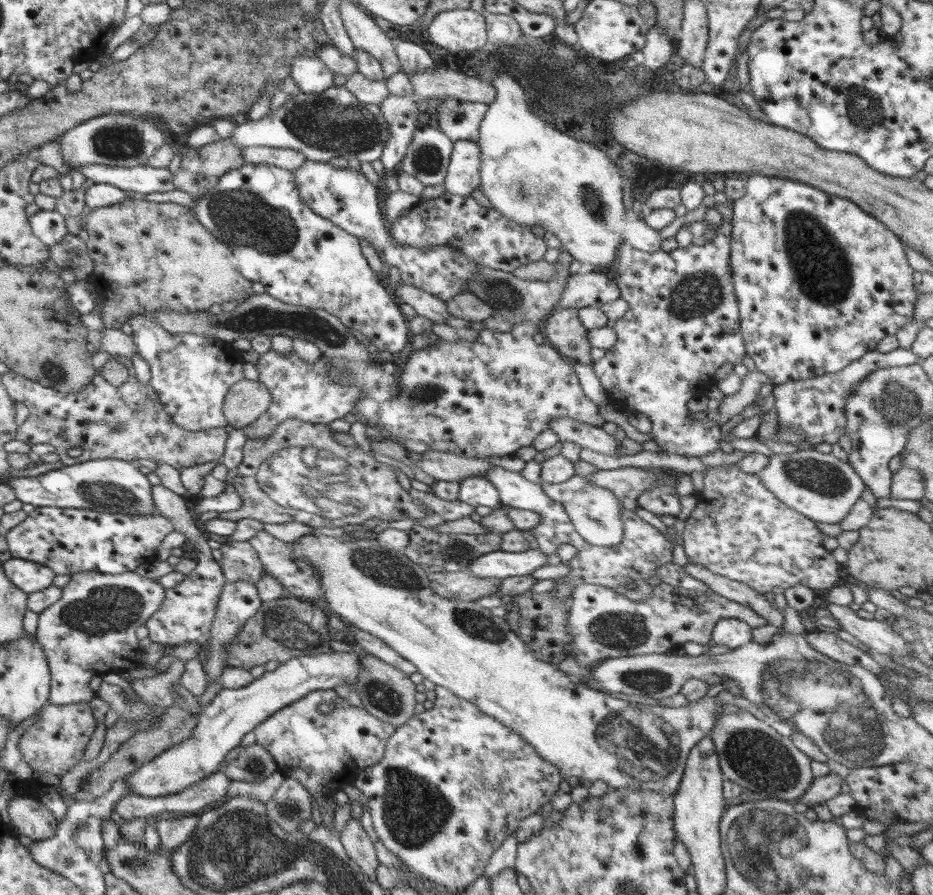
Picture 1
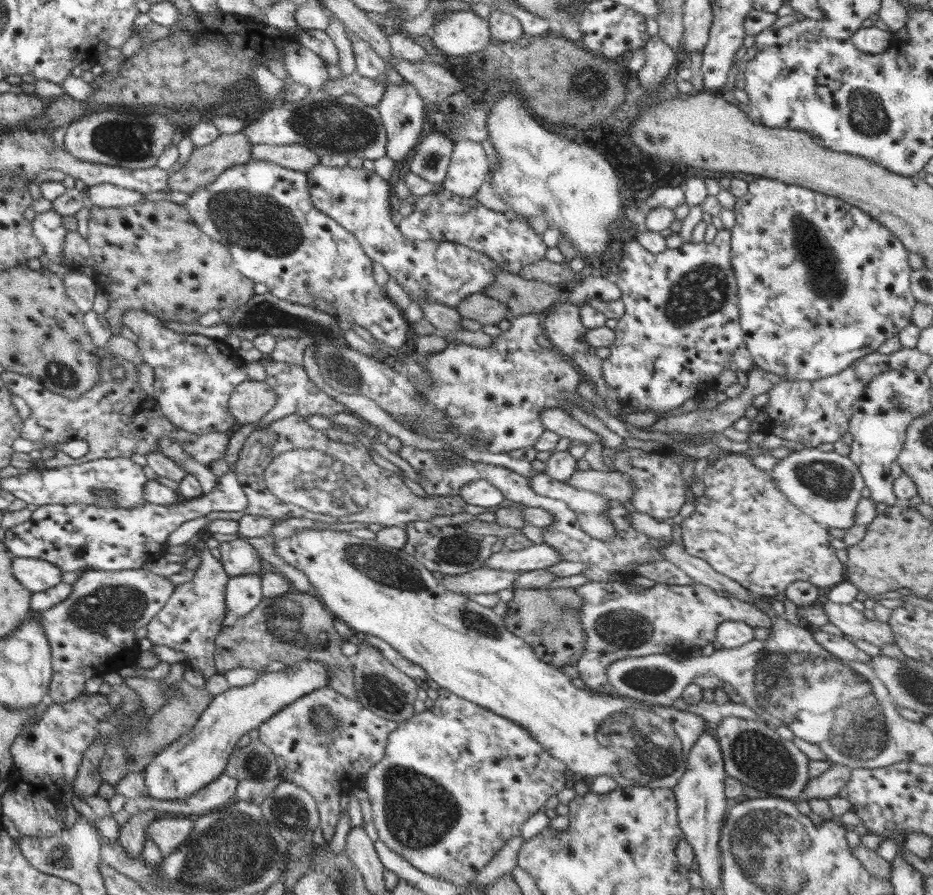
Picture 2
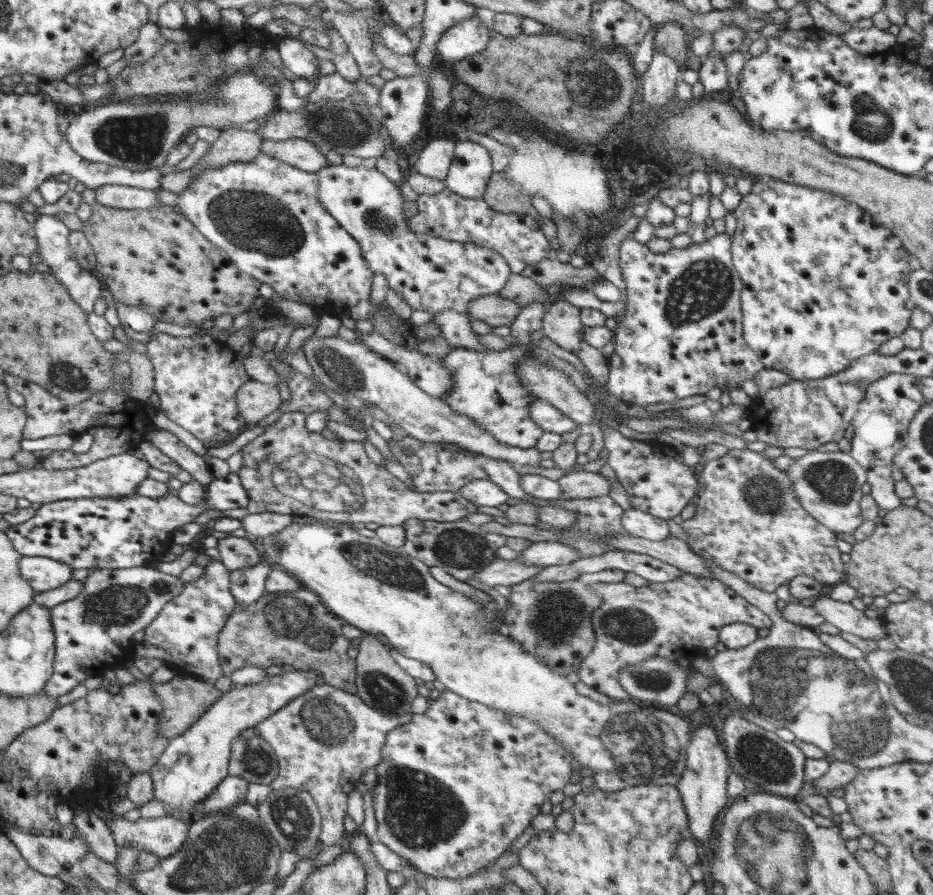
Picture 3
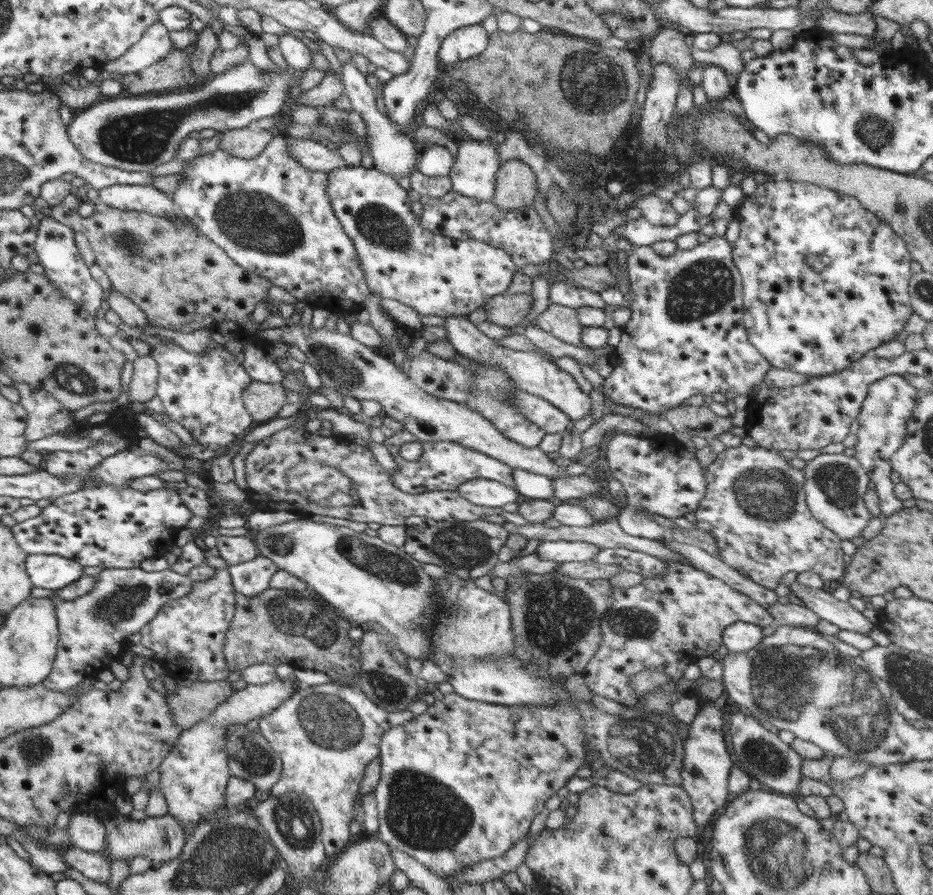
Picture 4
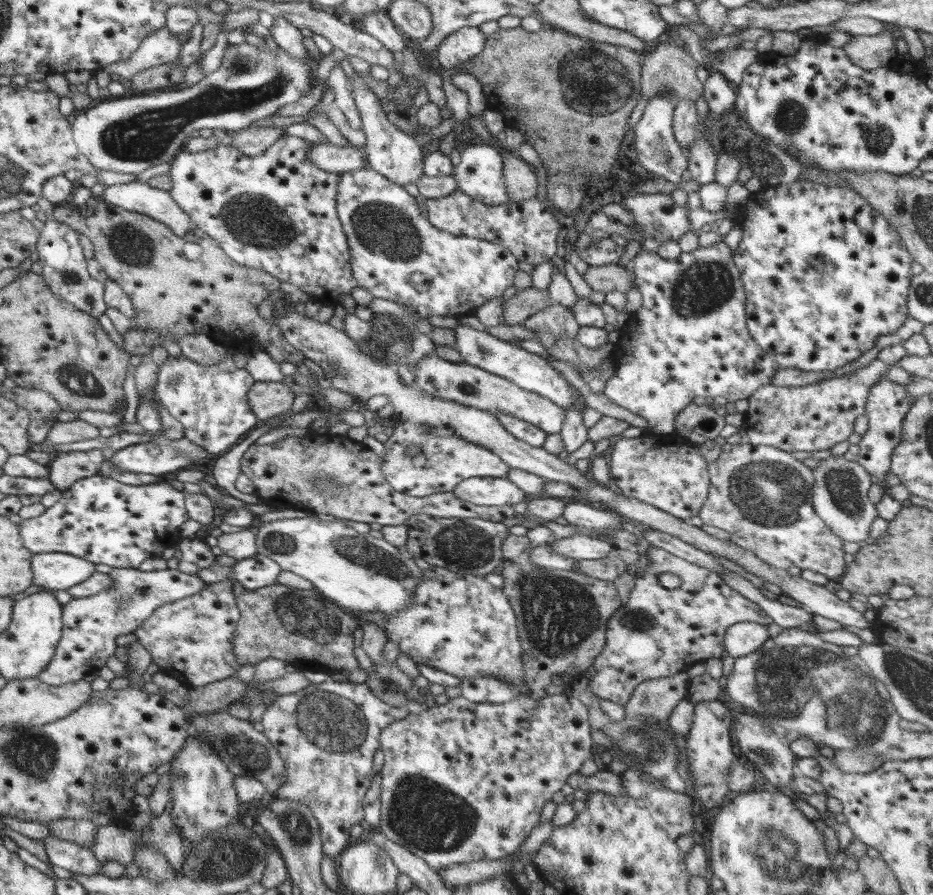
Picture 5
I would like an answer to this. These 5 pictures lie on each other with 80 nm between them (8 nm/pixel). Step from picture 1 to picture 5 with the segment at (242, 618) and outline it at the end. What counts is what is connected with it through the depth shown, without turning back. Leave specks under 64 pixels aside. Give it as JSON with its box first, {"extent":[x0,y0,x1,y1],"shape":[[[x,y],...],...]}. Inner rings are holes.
{"extent":[232,554,280,590],"shape":[[[256,554],[232,567],[232,579],[246,590],[256,590],[276,584],[280,566],[266,555]]]}

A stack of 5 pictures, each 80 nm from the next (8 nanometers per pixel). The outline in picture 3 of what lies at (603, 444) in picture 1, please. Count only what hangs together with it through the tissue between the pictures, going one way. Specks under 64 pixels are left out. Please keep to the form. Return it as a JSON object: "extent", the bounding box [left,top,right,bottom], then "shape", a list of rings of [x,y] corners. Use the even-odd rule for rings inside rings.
{"extent":[529,399,578,435],"shape":[[[534,399],[531,402],[529,415],[546,432],[553,432],[559,435],[564,434],[564,432],[570,432],[578,426],[569,416],[566,416],[543,399]]]}

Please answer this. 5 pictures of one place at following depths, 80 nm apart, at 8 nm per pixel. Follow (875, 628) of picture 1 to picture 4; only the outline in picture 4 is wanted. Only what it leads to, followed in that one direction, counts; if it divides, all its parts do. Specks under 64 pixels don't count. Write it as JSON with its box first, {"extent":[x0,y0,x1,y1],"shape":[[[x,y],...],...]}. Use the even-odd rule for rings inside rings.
{"extent":[791,584,876,636],"shape":[[[791,584],[791,594],[806,608],[815,612],[821,619],[836,624],[842,630],[868,636],[876,624],[871,623],[862,612],[852,607],[848,602],[842,602],[832,596],[832,593],[820,590],[810,590],[802,584]]]}

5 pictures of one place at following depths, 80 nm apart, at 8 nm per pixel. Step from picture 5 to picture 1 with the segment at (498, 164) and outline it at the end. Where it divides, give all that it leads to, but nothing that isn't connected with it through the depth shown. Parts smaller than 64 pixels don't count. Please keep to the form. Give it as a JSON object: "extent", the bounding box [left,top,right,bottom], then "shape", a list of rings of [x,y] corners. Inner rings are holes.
{"extent":[443,141,480,196],"shape":[[[475,141],[453,142],[450,163],[443,182],[446,190],[458,196],[471,196],[480,187],[480,147]]]}

